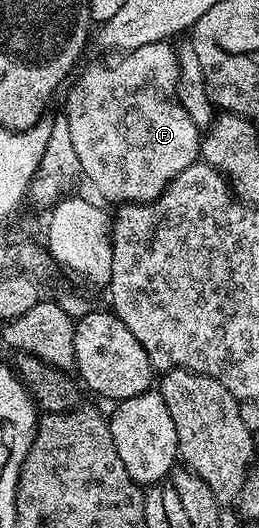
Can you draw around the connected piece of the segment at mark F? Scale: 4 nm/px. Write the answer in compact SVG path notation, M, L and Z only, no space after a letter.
M168 42L143 45L122 54L114 67L87 68L81 80L70 86L63 113L71 129L75 157L79 157L82 176L93 183L110 204L152 203L165 192L172 179L183 173L183 169L198 162L203 135L177 100L179 65L176 50L169 46Z

